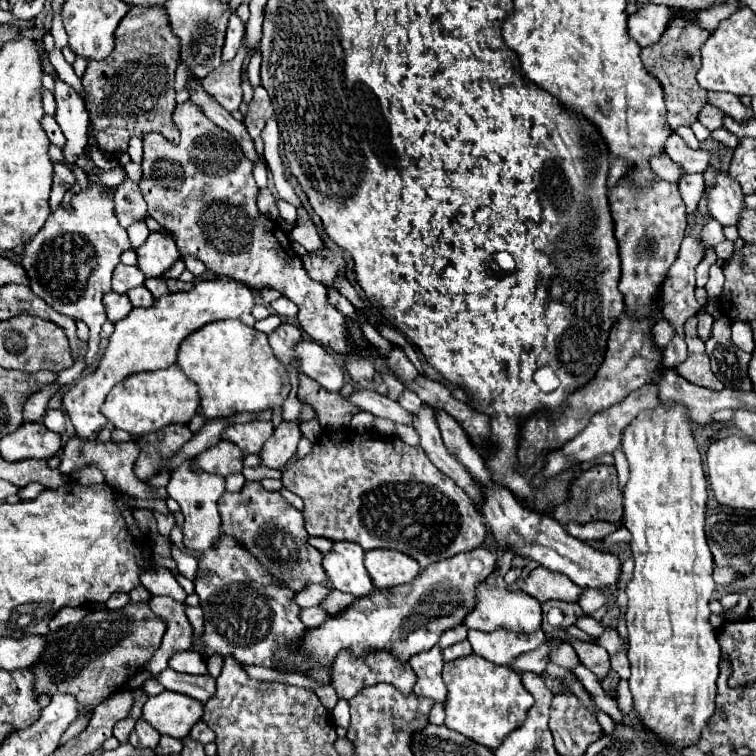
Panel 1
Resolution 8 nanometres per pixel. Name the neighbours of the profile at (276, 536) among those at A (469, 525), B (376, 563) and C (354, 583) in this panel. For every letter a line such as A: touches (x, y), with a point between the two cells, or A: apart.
A: touches (304, 524)
B: apart
C: touches (324, 571)

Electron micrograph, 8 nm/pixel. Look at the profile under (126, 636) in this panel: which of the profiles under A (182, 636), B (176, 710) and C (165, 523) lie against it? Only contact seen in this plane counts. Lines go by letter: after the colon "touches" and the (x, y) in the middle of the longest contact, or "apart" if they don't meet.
A: touches (163, 633)
B: apart
C: apart

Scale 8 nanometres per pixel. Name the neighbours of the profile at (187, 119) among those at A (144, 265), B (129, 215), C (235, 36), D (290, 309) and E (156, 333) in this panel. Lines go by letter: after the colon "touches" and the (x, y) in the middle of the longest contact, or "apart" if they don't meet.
A: touches (176, 244)
B: touches (143, 199)
C: apart
D: touches (294, 303)
E: touches (237, 280)

